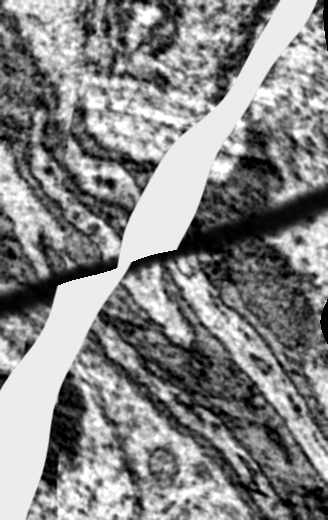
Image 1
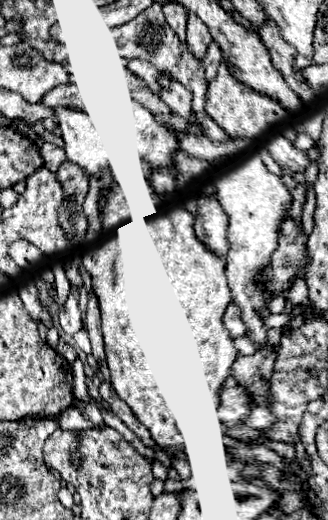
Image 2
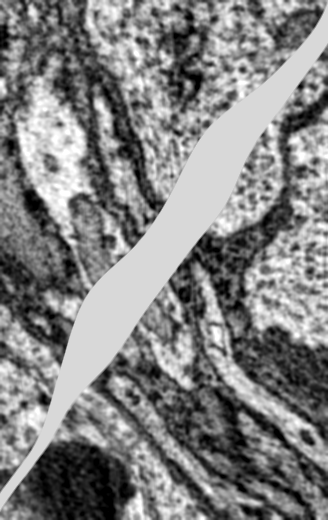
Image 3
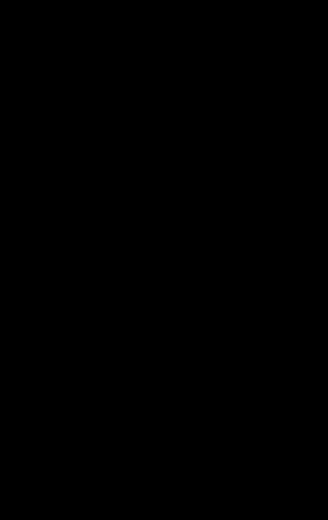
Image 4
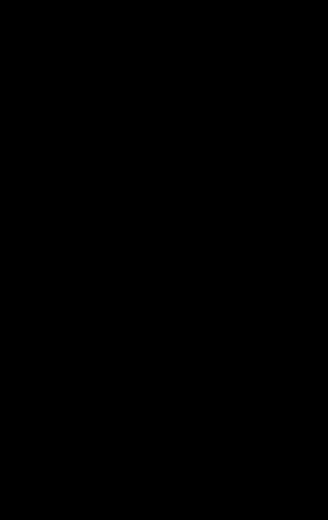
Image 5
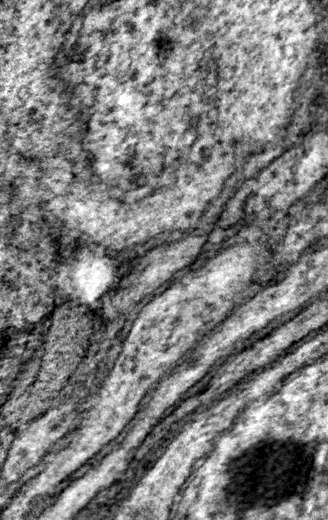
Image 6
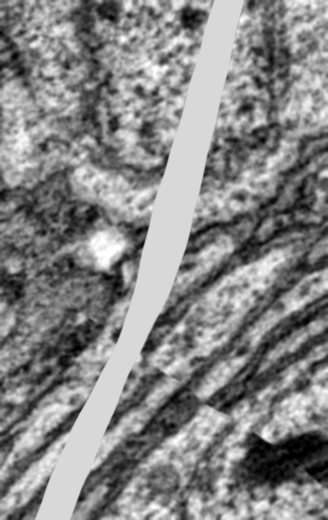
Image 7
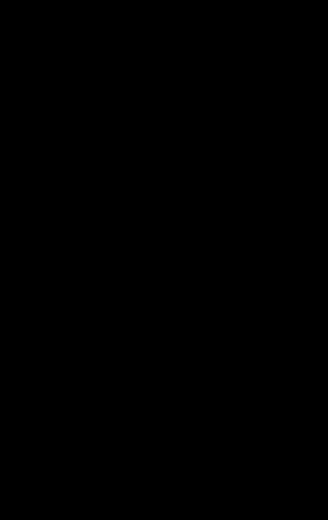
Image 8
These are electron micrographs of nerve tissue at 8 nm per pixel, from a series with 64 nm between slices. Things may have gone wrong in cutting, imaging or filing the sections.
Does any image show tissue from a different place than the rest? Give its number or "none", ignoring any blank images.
2

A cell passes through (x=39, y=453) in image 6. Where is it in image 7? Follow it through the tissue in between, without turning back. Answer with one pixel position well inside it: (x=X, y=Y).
(x=15, y=395)

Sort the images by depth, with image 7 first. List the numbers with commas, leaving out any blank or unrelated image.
7, 6, 1, 3

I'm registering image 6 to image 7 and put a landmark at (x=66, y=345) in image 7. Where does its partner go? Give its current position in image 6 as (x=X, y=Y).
(x=78, y=392)

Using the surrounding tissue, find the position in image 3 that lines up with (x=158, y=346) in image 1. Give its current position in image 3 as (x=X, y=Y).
(x=198, y=429)

